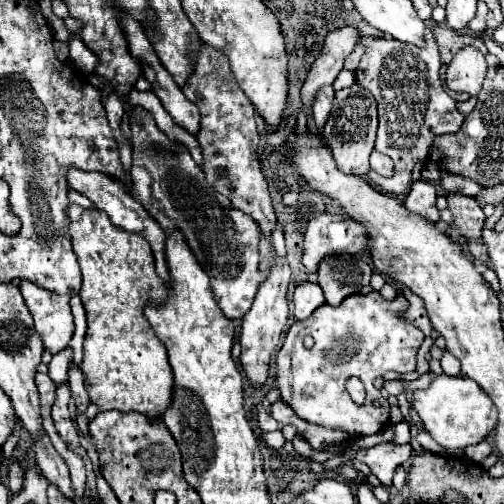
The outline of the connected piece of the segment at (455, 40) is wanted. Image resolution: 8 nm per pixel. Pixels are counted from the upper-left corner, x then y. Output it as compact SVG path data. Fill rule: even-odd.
M436 25L434 35L436 35L438 47L440 47L440 57L446 57L446 59L442 61L442 69L440 69L440 77L442 77L442 79L444 79L446 67L448 67L448 63L450 63L448 57L454 57L454 55L462 49L462 45L472 45L472 47L480 49L482 53L488 53L488 51L486 51L486 45L484 45L484 41L482 41L480 37L460 35L460 33L456 33L454 29L442 27L442 25Z

